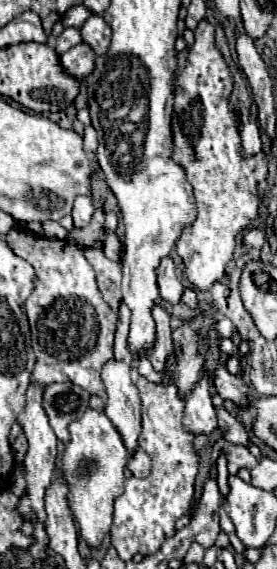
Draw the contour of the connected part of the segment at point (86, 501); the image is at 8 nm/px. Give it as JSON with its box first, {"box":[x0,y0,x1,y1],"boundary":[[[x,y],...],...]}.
{"box":[64,409,128,547],"boundary":[[[88,409],[84,417],[70,423],[70,443],[64,449],[64,477],[70,487],[70,507],[80,525],[80,533],[90,547],[98,547],[112,525],[112,503],[124,489],[124,467],[128,463],[128,449],[122,435],[112,421],[96,409]]]}

